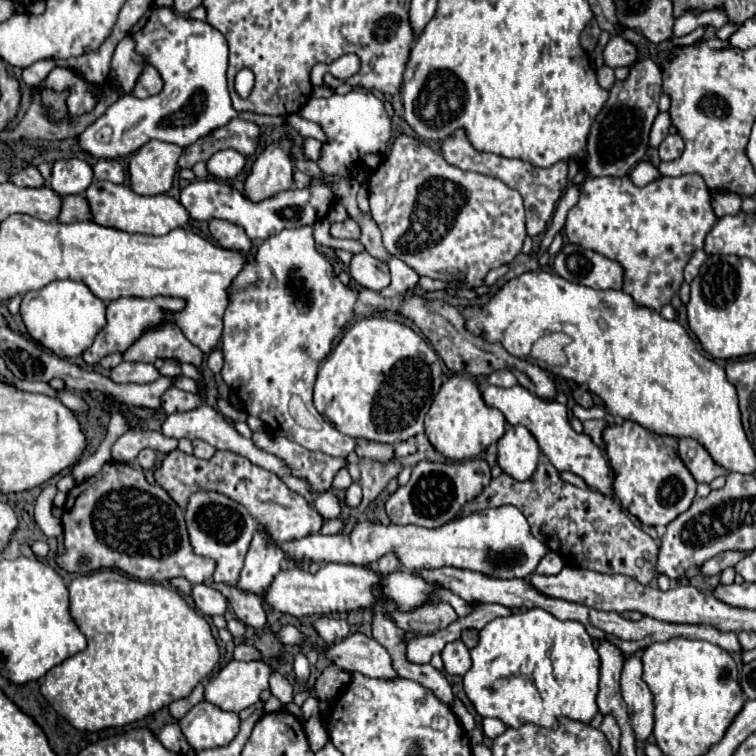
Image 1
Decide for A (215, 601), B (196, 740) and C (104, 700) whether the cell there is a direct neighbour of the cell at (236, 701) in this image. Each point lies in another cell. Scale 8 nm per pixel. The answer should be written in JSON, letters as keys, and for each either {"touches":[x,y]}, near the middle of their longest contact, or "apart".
{"A":"apart","B":{"touches":[219,707]},"C":{"touches":[211,675]}}

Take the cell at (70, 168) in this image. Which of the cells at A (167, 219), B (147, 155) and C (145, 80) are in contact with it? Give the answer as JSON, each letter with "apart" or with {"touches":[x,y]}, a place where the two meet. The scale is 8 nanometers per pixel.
{"A":{"touches":[88,187]},"B":"apart","C":"apart"}

